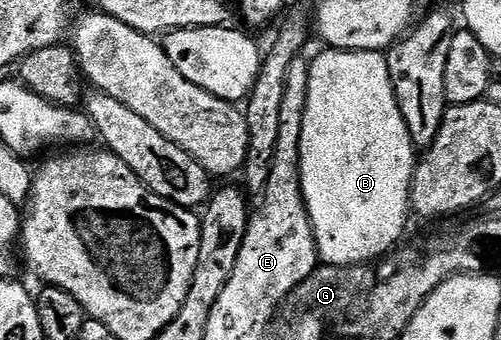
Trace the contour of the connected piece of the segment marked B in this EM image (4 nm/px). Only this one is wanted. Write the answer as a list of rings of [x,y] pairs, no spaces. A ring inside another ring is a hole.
[[[322,49],[322,54],[312,59],[309,68],[309,91],[307,92],[307,112],[303,116],[303,136],[301,137],[301,187],[303,200],[307,204],[309,219],[317,241],[317,257],[327,266],[360,266],[372,263],[382,256],[388,255],[402,241],[401,233],[405,230],[405,221],[411,218],[409,189],[413,183],[415,165],[415,147],[411,140],[411,132],[407,132],[407,124],[399,112],[399,104],[395,100],[395,92],[391,84],[391,76],[387,68],[385,54],[375,50],[335,50]]]

